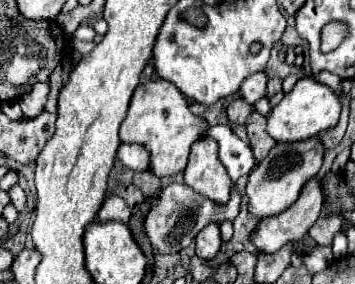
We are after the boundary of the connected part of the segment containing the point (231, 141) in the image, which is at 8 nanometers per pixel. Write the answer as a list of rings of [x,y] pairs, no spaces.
[[[218,124],[218,126],[210,128],[210,138],[218,140],[218,144],[220,144],[220,160],[226,166],[228,176],[232,178],[232,182],[236,182],[240,176],[248,174],[254,168],[256,158],[252,154],[252,148],[244,140],[240,140],[230,130],[230,126]]]

